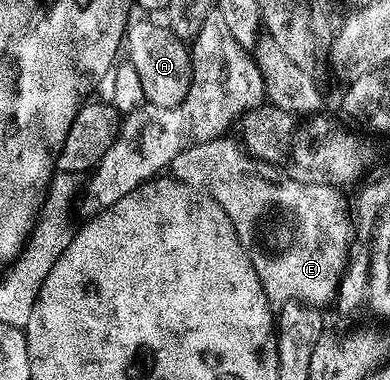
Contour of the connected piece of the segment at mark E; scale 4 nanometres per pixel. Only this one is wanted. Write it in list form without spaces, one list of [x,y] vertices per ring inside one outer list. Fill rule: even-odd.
[[[222,138],[191,146],[183,154],[175,154],[168,175],[179,184],[205,192],[223,208],[274,305],[298,300],[325,306],[336,297],[349,256],[350,205],[345,205],[341,192],[331,185],[303,185],[288,178],[272,180],[257,160],[234,144]]]

